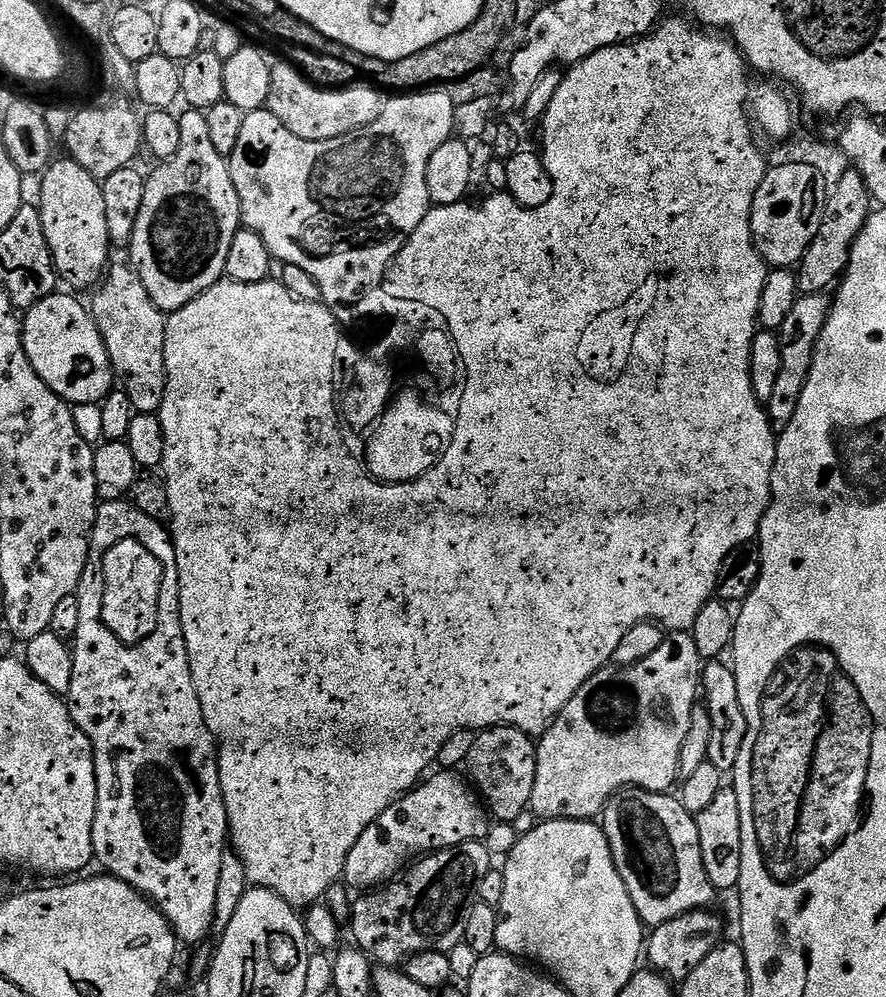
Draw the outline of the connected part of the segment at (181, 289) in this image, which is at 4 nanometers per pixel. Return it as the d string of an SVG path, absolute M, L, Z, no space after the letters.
M184 110L178 116L182 130L182 146L174 158L157 163L156 169L146 176L146 198L142 198L142 211L138 214L138 226L134 226L134 238L130 245L131 267L142 278L142 286L160 311L171 314L182 310L198 294L210 290L218 281L225 279L226 258L230 258L230 245L234 234L242 227L240 199L234 190L234 178L230 178L228 161L214 150L206 115L200 110Z

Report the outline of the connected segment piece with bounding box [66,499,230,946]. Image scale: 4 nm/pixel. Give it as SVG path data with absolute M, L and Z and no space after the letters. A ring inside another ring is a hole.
M127 499L106 500L97 507L96 521L92 527L92 541L88 551L86 570L80 579L80 586L74 593L76 600L76 644L71 645L72 661L74 662L74 678L70 678L70 690L66 697L68 712L72 715L72 721L84 731L86 738L90 738L92 752L96 755L96 785L98 786L98 798L96 799L96 817L94 818L94 830L92 831L92 855L95 863L101 864L103 871L109 876L117 876L148 897L162 915L172 924L172 930L176 934L177 941L184 940L191 946L200 946L205 943L204 939L212 932L212 923L216 921L216 903L218 902L218 878L222 875L222 858L230 844L228 835L228 815L222 798L222 782L220 781L220 754L216 737L206 726L206 718L202 714L202 702L198 702L198 690L194 686L194 678L190 674L190 658L186 650L186 638L182 634L182 618L180 617L180 587L178 586L178 566L176 565L176 551L172 545L172 533L161 521L142 514ZM123 539L136 539L143 541L147 550L154 557L161 560L167 566L164 570L164 583L161 586L160 596L160 620L152 634L140 644L123 644L118 637L111 633L104 625L102 616L103 606L103 558L105 552L110 550L115 543Z

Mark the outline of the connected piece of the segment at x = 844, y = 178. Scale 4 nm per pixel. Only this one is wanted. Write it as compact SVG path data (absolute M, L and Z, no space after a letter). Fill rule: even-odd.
M847 170L831 185L828 201L824 207L822 226L814 234L814 242L806 250L798 265L798 283L801 293L824 294L828 287L835 285L848 269L850 254L858 234L866 226L870 215L870 197L864 178L855 170Z

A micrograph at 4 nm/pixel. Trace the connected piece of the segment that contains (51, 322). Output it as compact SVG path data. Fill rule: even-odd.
M50 295L23 313L22 351L54 394L73 406L99 405L114 391L114 373L106 342L92 321L91 311L74 297L60 295Z

